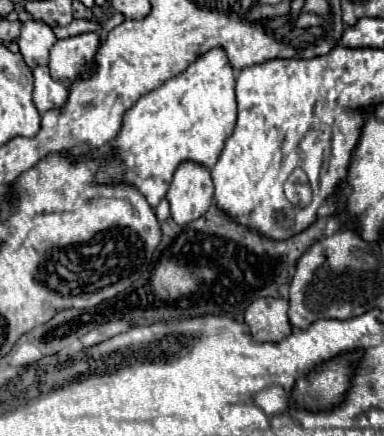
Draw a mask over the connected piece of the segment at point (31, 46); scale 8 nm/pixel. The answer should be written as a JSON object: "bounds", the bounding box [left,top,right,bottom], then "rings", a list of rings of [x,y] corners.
{"bounds":[18,20,56,68],"rings":[[[26,20],[22,24],[22,34],[18,38],[18,46],[20,46],[20,54],[22,54],[24,62],[30,68],[48,64],[48,54],[50,54],[50,48],[54,46],[54,42],[56,42],[56,36],[50,26],[42,24],[42,22],[34,22],[34,20]]]}

